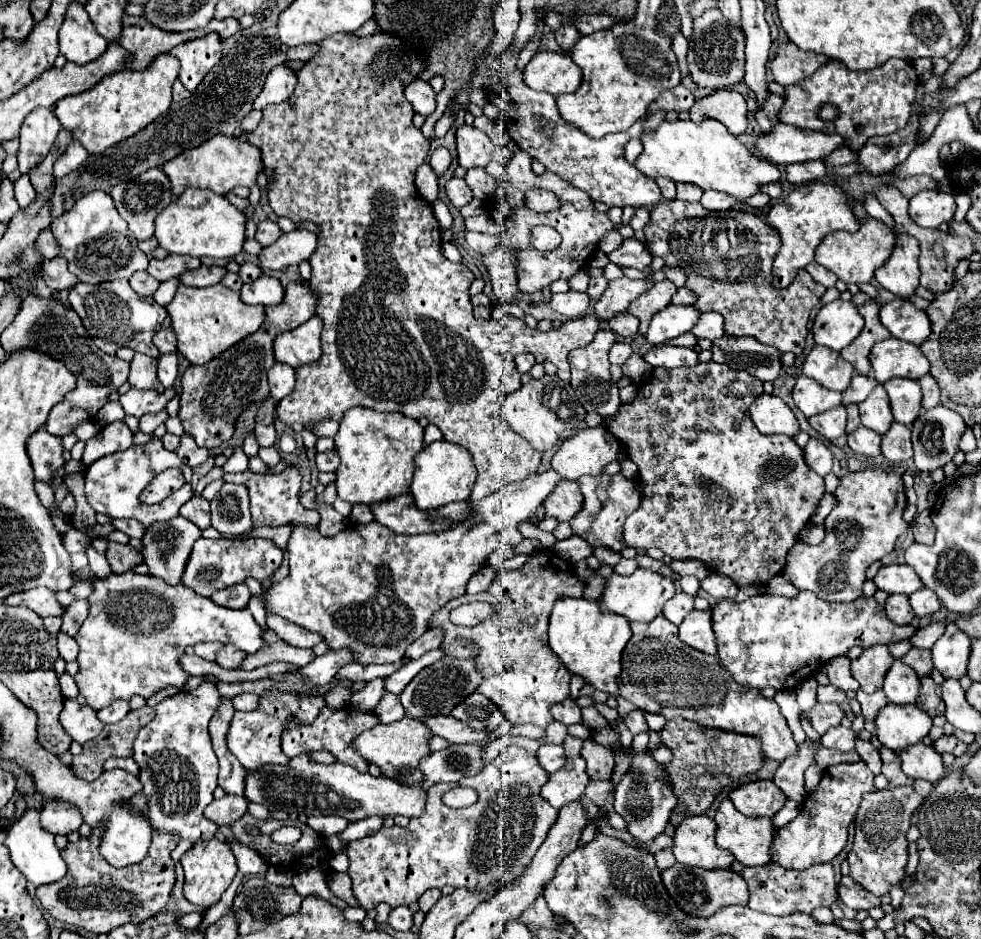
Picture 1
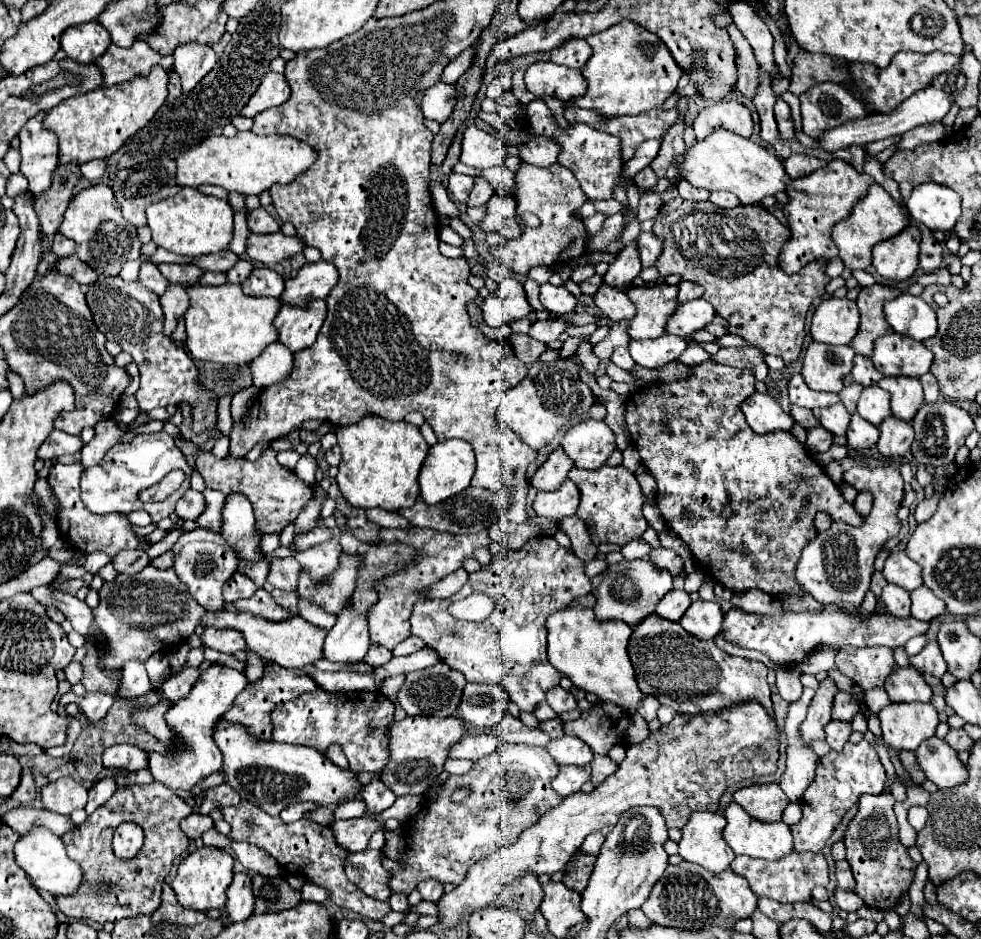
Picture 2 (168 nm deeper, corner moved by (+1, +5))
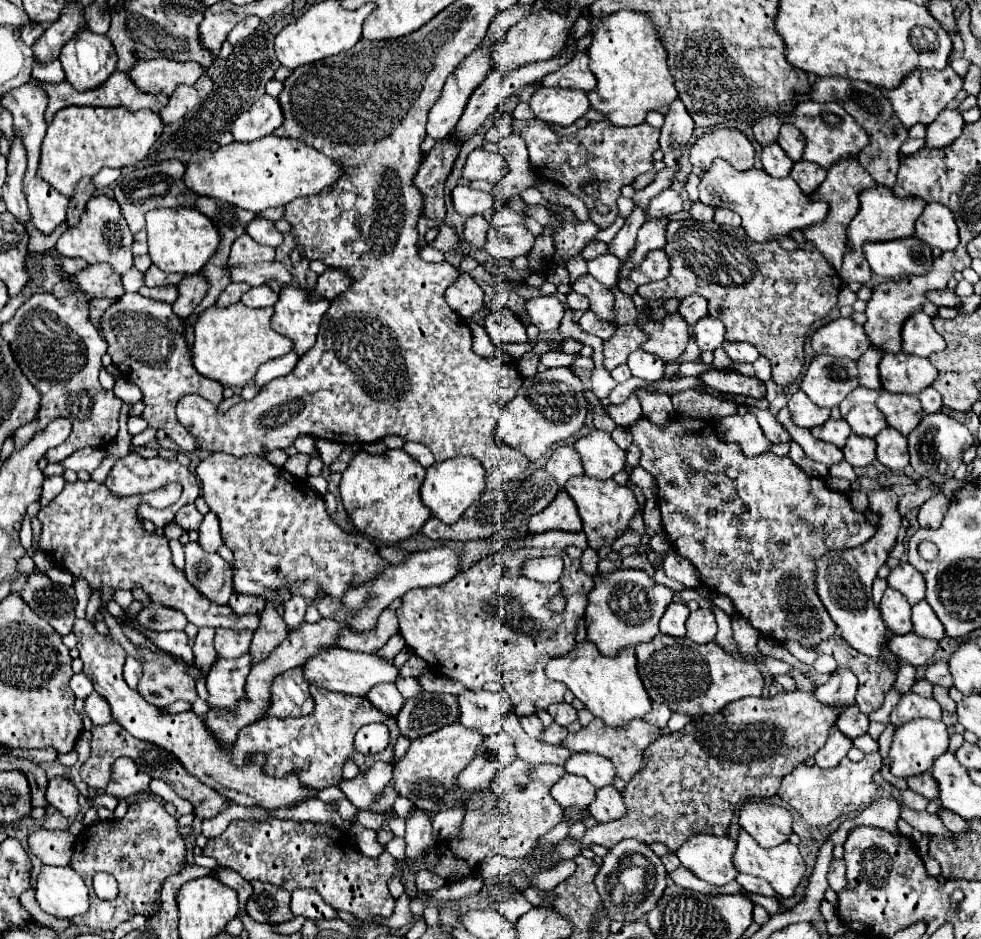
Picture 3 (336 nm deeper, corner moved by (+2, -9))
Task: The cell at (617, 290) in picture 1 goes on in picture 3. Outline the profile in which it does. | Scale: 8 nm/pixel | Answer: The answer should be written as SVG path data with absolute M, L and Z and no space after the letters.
M667 216L661 218L661 220L651 220L651 218L645 220L645 224L639 228L639 236L637 236L635 248L631 250L629 262L627 262L627 264L621 268L621 272L619 272L619 280L627 278L627 276L631 274L631 268L633 268L635 264L639 264L649 250L665 248L665 244L667 244L667 238L665 238L665 234L667 234L667 224L669 224L669 218L667 218Z

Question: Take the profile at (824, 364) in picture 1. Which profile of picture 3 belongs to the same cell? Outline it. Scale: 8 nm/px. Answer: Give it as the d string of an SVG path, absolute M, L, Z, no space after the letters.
M815 356L803 376L801 390L817 406L835 408L859 386L857 362L851 358Z

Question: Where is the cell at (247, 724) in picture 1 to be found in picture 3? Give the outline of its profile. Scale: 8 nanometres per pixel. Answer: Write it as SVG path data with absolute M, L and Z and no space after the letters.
M301 668L287 670L273 680L271 686L271 708L265 716L275 718L297 718L307 716L313 710L313 698L309 694L309 684Z

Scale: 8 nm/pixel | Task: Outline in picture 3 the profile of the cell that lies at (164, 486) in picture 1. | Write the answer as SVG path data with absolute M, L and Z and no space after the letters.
M81 482L65 484L63 492L55 496L47 506L43 506L37 514L43 530L39 548L51 554L53 562L67 572L71 572L73 580L83 578L89 582L91 590L101 594L101 608L113 598L115 590L131 590L143 588L149 598L161 606L175 608L187 616L191 624L197 628L233 628L257 630L259 616L239 616L231 612L225 604L215 604L207 600L199 590L195 590L183 572L179 572L171 562L169 540L157 534L149 534L141 530L137 522L137 508L141 502L155 508L165 508L181 496L179 484L170 483L162 489L143 494L143 496L111 496L105 484L97 482Z

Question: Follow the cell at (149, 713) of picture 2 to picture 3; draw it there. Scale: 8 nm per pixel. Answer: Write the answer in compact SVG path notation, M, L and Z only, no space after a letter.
M75 620L73 628L77 636L77 648L81 654L81 660L85 664L83 672L89 676L89 680L95 686L95 692L99 692L111 706L113 718L135 738L153 742L165 750L169 750L173 756L179 758L179 762L197 776L203 784L215 788L221 796L233 800L235 804L243 806L263 806L263 808L289 808L299 800L311 798L317 794L317 790L307 790L299 784L297 776L285 776L285 778L271 778L263 774L263 762L265 756L255 756L249 764L237 768L231 760L231 750L225 750L207 730L203 718L199 718L195 712L181 712L181 714L161 714L157 706L145 702L145 698L131 690L123 680L123 664L125 664L125 650L109 636L103 636L95 630L93 624L87 620Z

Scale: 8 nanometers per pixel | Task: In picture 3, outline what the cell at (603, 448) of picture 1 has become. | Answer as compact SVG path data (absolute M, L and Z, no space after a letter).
M593 430L575 442L587 476L609 480L625 468L625 452L613 442L611 434Z

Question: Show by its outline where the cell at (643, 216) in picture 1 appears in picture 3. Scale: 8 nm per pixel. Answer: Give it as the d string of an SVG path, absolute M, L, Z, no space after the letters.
M669 188L669 190L663 190L659 196L655 196L651 200L647 216L661 218L661 216L669 216L669 214L675 214L675 212L681 212L681 210L683 210L683 200L681 200L679 192Z

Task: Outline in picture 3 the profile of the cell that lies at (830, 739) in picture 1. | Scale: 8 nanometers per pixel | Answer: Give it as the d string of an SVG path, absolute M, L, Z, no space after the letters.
M835 726L829 732L829 738L825 742L825 746L815 754L815 762L819 768L835 768L849 752L849 748L853 746L853 742L843 736Z

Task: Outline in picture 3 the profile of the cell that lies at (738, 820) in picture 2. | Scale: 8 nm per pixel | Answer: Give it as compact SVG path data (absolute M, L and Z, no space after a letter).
M743 830L739 832L739 840L737 840L735 868L743 874L751 874L751 876L767 880L779 896L793 896L793 890L797 888L797 884L801 882L801 878L805 874L805 862L795 844L783 842L771 850L765 850L759 844L755 844L755 840L751 836L747 836L747 832L743 832Z

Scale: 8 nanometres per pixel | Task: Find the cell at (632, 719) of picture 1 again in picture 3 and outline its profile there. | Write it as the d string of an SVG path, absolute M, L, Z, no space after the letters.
M655 702L655 704L653 704L653 710L645 716L645 720L651 722L653 726L657 726L657 728L665 728L669 716L671 716L671 710L667 708L667 704L657 704L657 702Z

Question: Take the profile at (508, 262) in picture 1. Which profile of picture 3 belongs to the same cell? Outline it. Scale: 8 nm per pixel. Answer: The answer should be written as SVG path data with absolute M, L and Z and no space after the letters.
M511 310L491 312L485 318L485 330L491 336L493 344L497 344L497 346L527 342L525 326L523 326L523 322Z

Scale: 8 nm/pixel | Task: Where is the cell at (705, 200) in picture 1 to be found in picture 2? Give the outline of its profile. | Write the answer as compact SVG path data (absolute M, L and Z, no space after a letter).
M710 192L710 202L718 208L734 208L740 204L740 200L728 192Z

